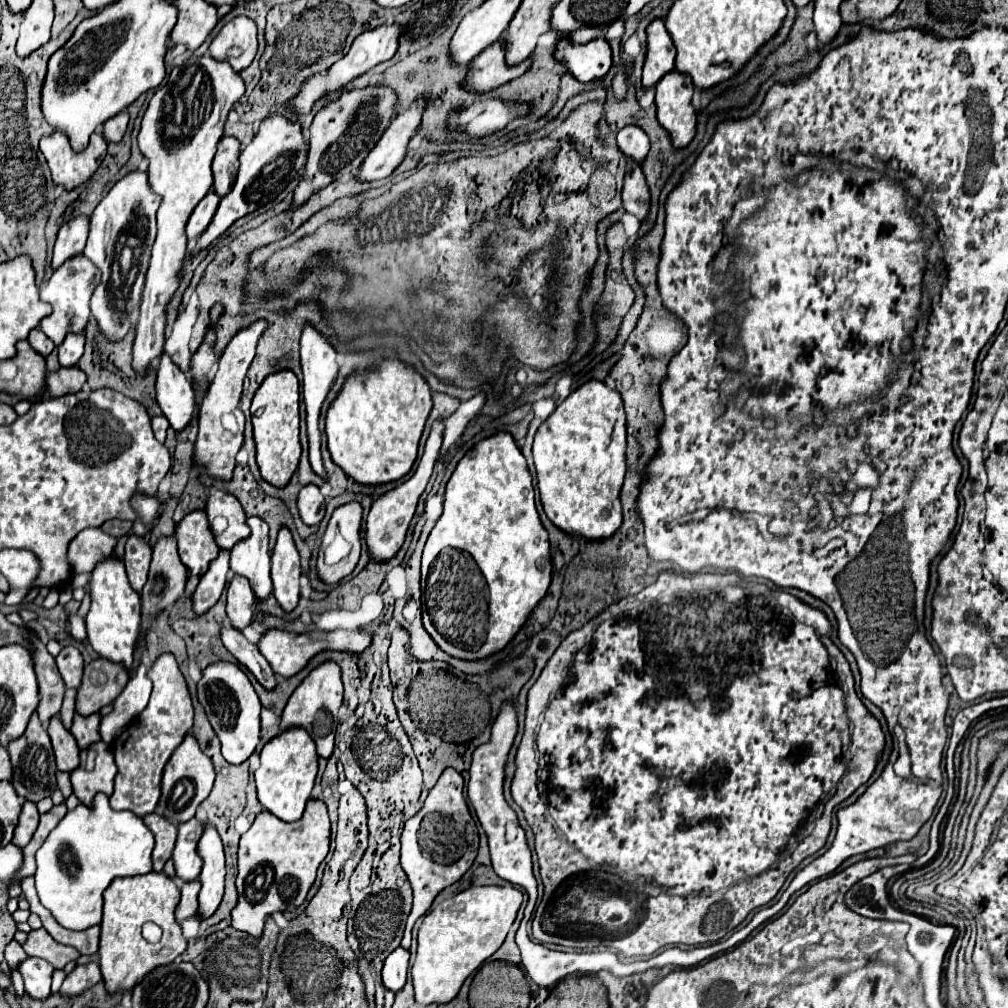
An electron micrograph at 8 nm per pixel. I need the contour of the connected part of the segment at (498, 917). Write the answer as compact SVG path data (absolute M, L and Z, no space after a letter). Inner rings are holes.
M504 885L470 887L432 907L418 929L418 953L410 971L416 1003L450 1003L462 983L500 949L520 905L522 893L514 885Z

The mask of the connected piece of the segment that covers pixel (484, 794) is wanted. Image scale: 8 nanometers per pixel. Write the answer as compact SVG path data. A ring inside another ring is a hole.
M506 705L502 707L494 727L492 727L492 739L486 745L480 745L472 755L472 767L470 767L470 785L468 785L468 799L472 801L472 807L476 811L476 817L486 831L492 867L496 875L504 881L510 881L514 885L520 885L528 893L528 907L534 907L536 903L536 879L532 875L532 859L530 849L526 843L524 829L518 825L516 813L510 809L510 805L504 799L502 785L504 785L504 769L508 761L508 751L512 747L516 735L516 707Z

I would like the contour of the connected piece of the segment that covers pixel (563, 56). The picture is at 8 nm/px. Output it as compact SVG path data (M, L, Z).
M560 39L554 55L582 83L602 79L612 65L612 51L606 39L594 39L584 45Z

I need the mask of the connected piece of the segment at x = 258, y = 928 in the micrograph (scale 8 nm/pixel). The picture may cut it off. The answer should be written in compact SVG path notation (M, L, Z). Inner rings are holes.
M310 799L304 815L294 823L284 823L268 811L256 815L252 827L240 837L236 877L238 903L230 913L232 927L260 939L268 917L284 911L294 913L306 901L316 871L328 855L328 845L330 819L326 805L318 799Z

